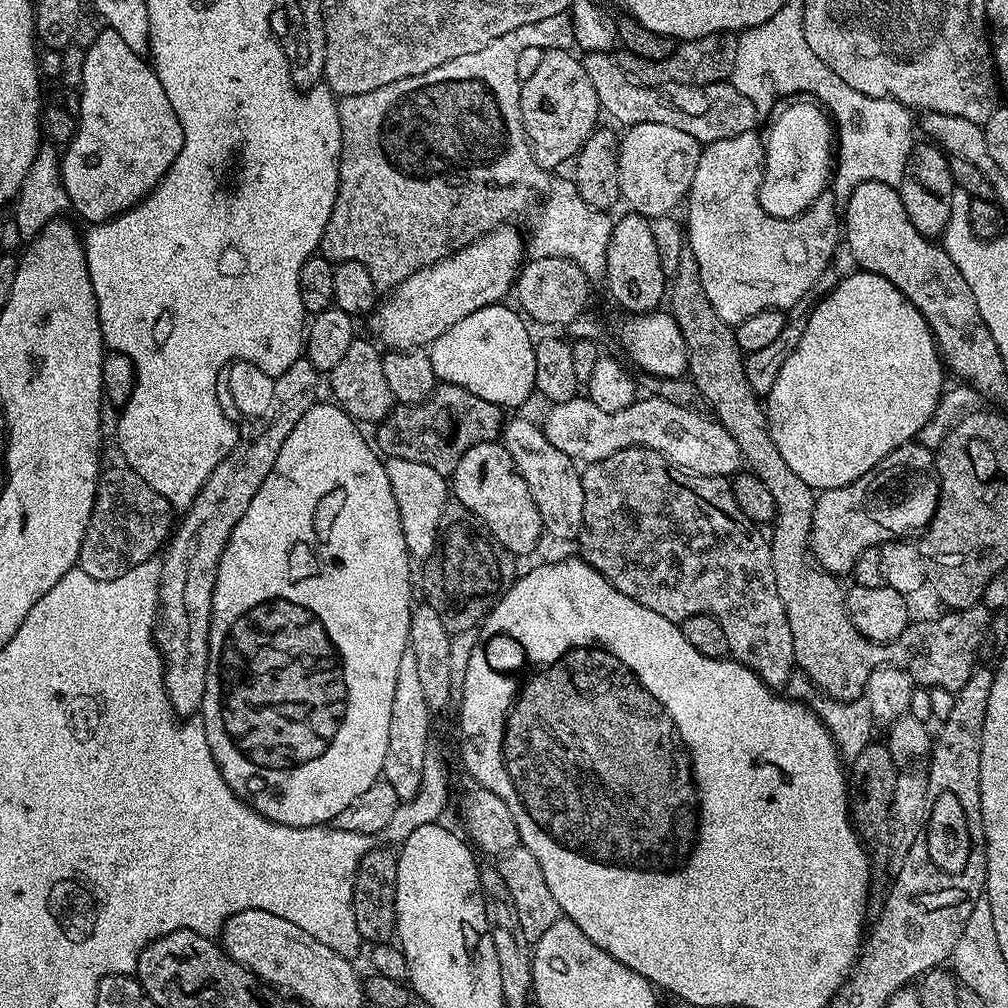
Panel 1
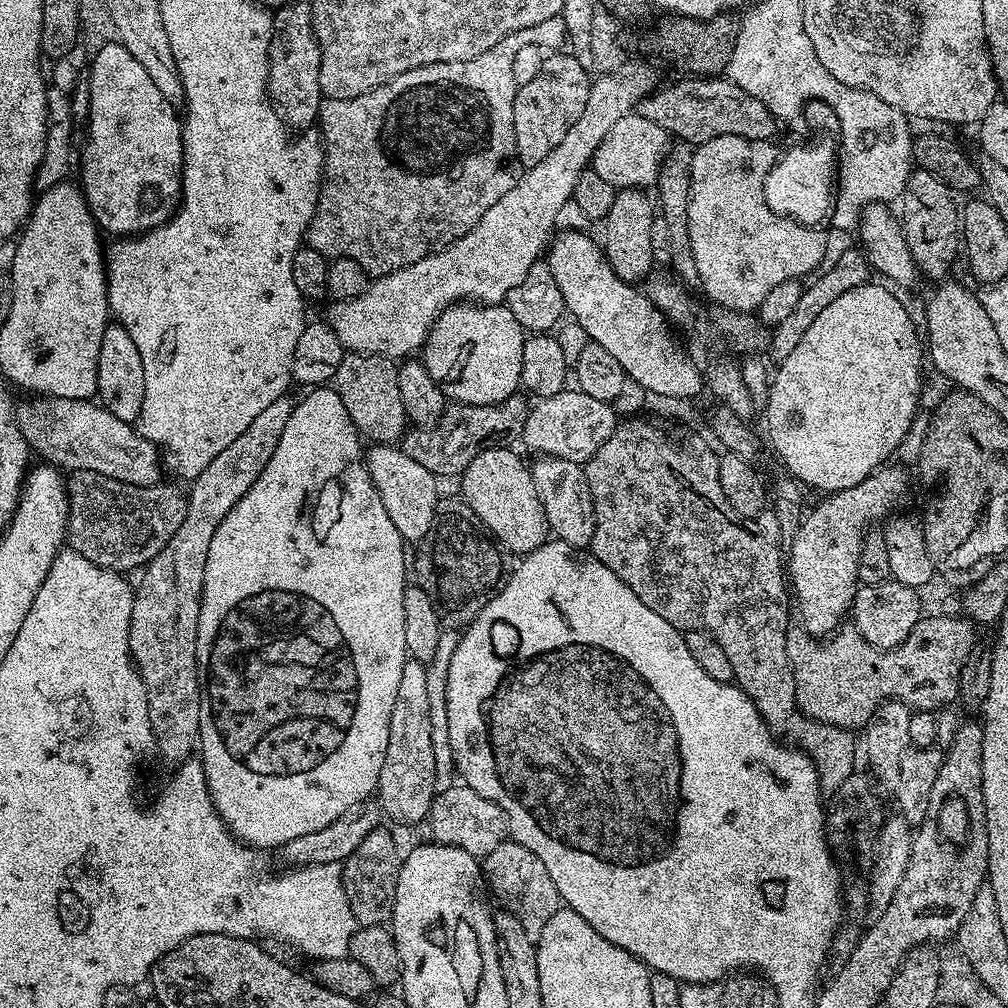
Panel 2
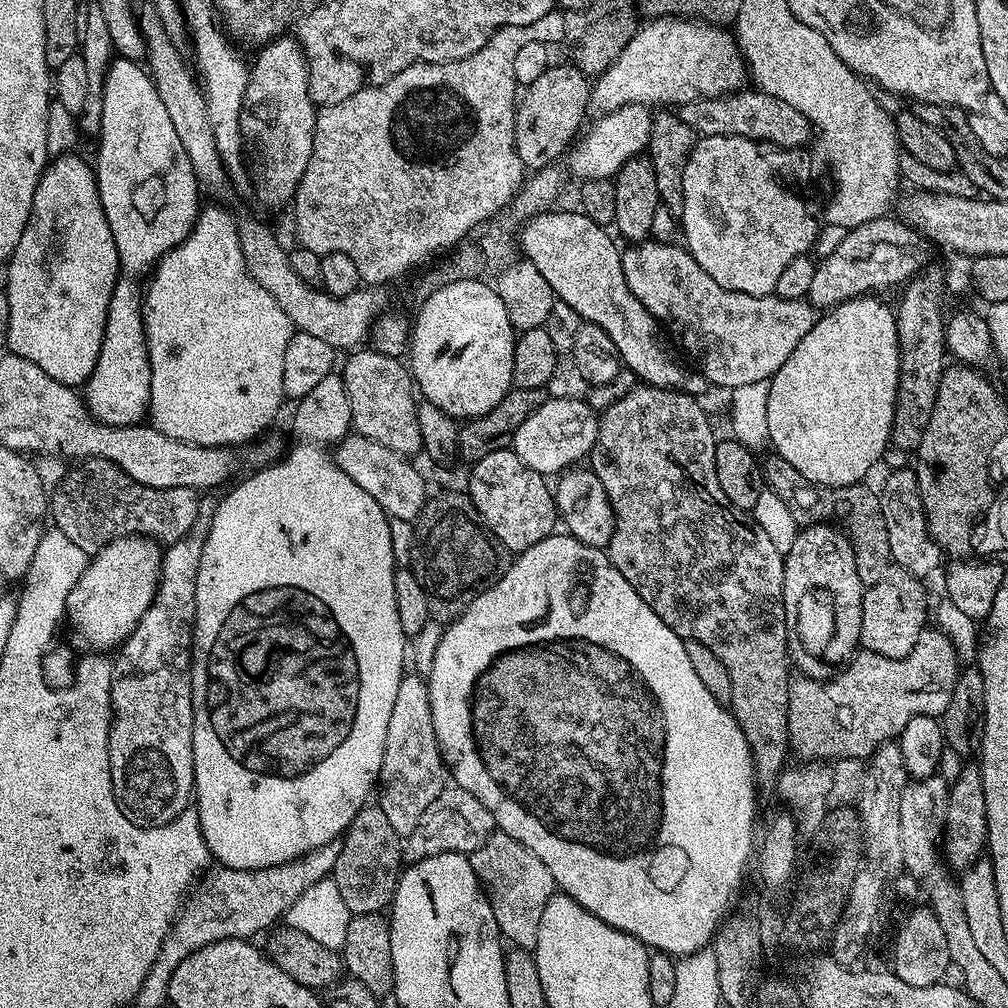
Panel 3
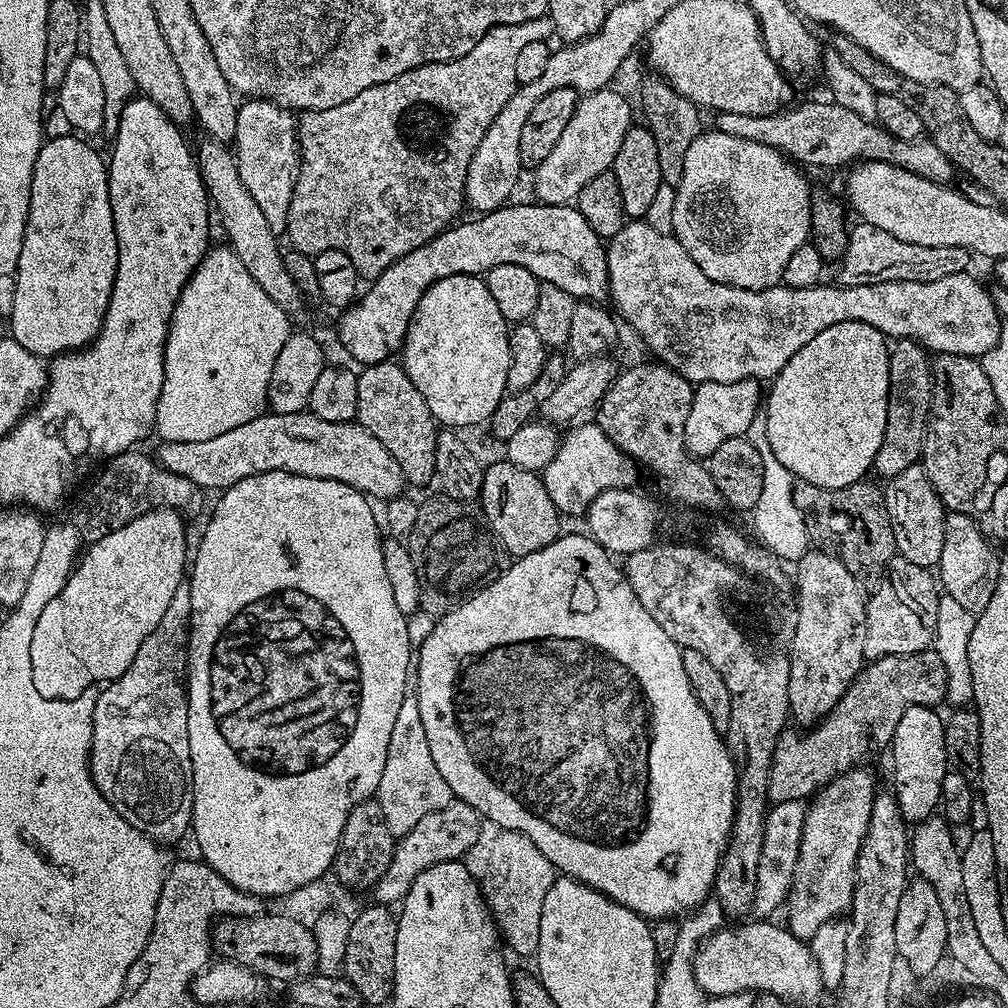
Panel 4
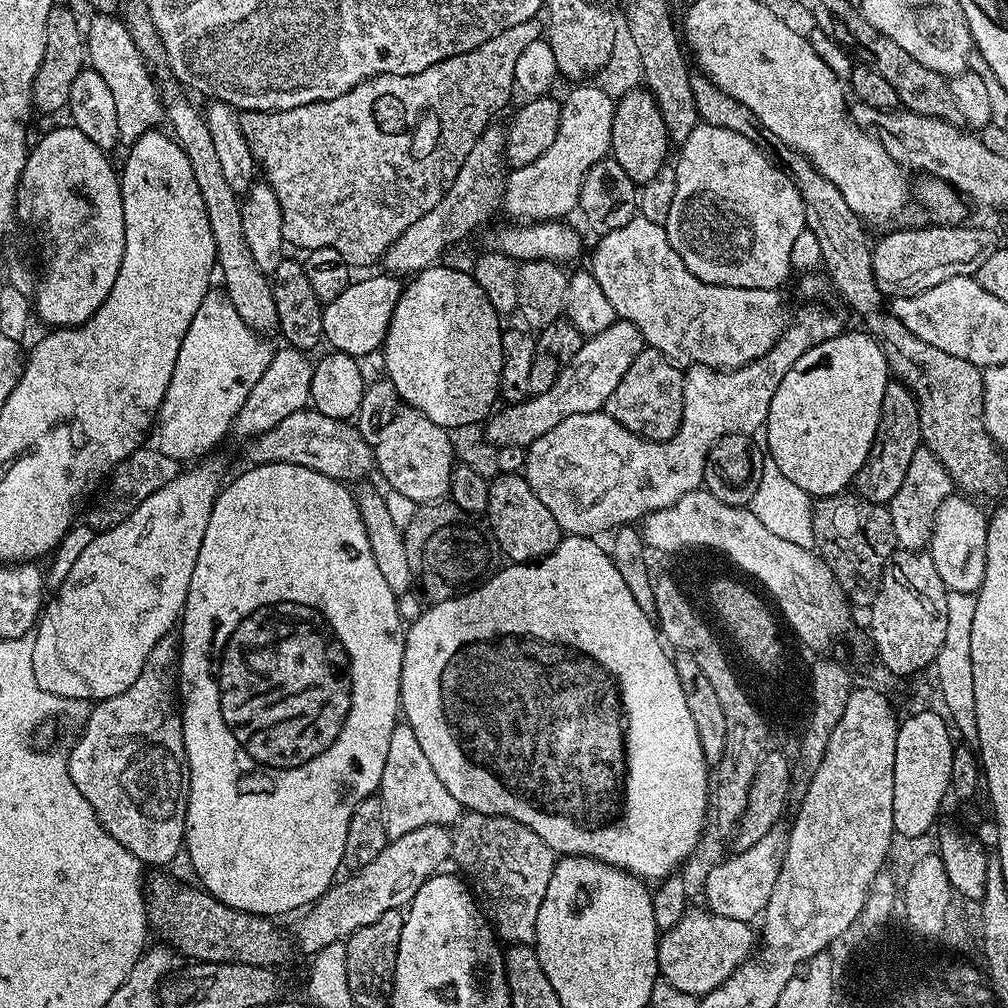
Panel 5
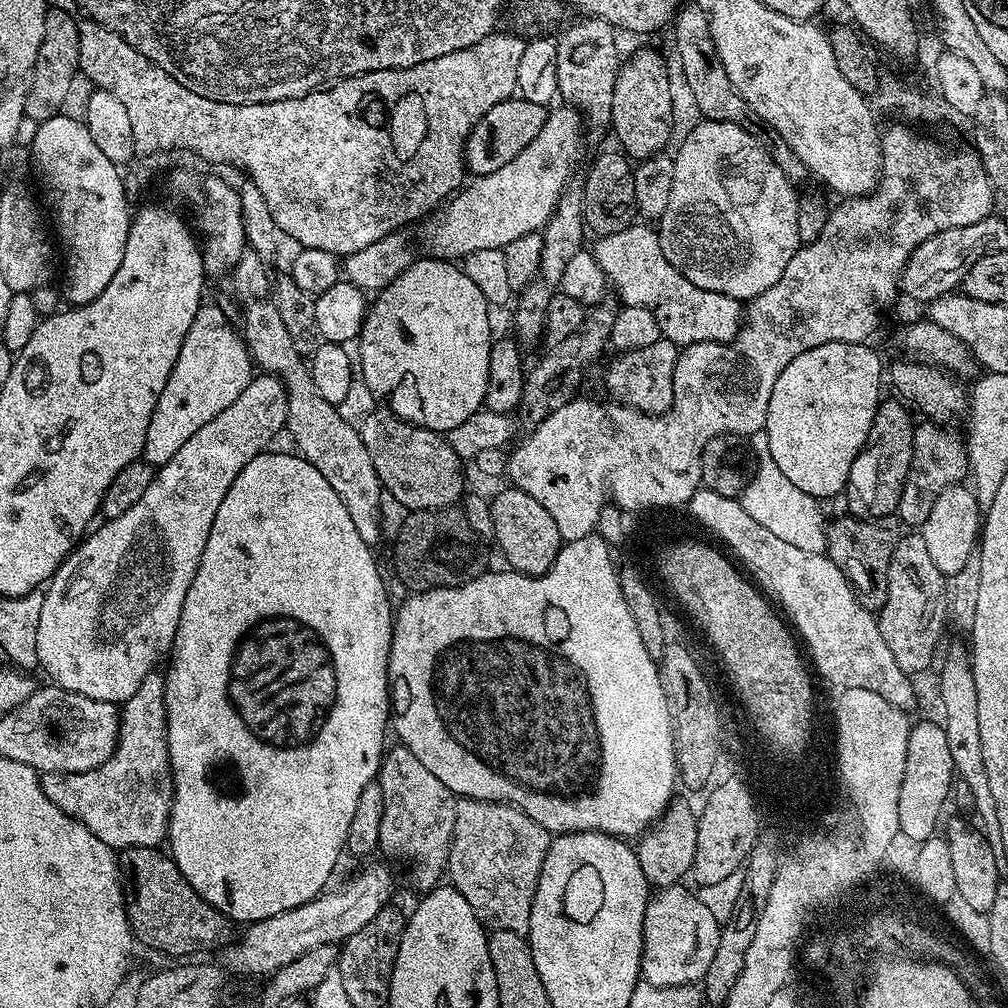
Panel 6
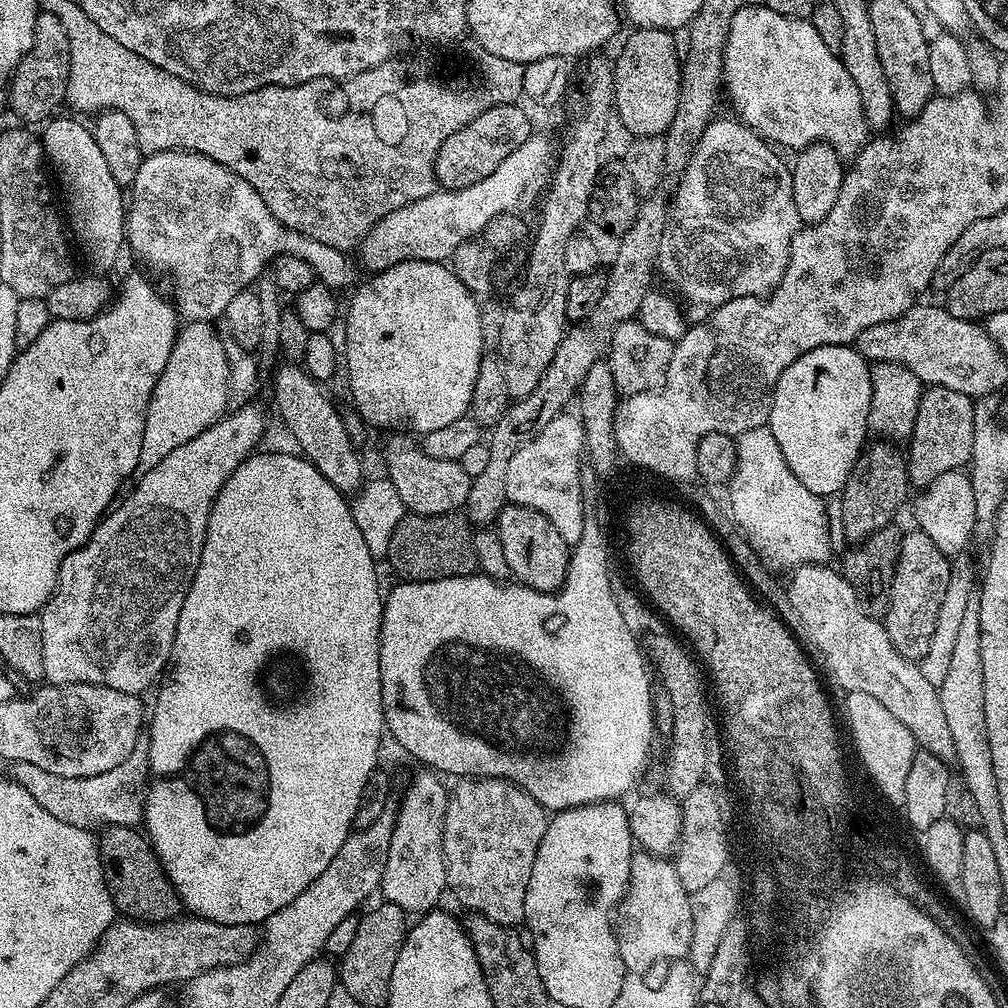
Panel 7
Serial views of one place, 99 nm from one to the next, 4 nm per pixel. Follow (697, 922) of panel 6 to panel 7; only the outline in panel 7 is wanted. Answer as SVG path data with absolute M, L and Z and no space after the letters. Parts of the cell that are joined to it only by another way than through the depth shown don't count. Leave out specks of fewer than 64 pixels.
M643 850L632 858L628 891L614 909L616 941L625 969L632 974L648 974L663 960L681 960L688 955L692 925L692 898L678 882L676 865L671 859Z

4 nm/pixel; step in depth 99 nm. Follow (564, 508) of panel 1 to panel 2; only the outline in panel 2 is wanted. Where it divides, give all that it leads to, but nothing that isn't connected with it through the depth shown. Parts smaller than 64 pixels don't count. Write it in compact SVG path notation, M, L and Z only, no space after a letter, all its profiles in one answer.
M540 456L537 461L537 464L531 465L532 477L544 507L549 533L570 546L587 549L594 538L596 519L583 467L577 461L553 456Z

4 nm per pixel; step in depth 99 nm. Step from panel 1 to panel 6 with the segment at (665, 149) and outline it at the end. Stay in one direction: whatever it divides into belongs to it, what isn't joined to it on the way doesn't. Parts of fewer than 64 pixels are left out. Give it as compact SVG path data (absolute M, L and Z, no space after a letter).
M571 106L553 107L542 130L518 158L510 158L502 170L465 183L441 207L423 221L420 236L429 257L449 262L474 254L474 250L505 248L515 239L540 232L554 214L565 186L573 179L572 167L580 156L582 116Z

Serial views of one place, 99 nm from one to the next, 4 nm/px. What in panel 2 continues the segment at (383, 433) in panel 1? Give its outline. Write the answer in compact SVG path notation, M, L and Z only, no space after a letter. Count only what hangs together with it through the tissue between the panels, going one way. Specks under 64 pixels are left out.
M517 394L506 398L500 404L457 404L449 403L444 413L435 425L430 428L409 427L398 441L398 447L406 454L406 458L414 458L414 462L426 466L436 477L444 476L459 477L482 454L482 450L487 448L502 448L511 445L511 440L519 441L524 434L526 418L528 417L529 401L524 401L523 395Z

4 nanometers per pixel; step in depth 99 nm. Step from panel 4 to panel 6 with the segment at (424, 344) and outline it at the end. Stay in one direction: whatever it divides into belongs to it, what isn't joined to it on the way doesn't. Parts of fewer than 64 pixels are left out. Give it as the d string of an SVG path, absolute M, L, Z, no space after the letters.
M420 258L413 259L413 262L406 270L398 274L398 278L394 278L394 282L390 282L390 286L386 286L380 292L375 293L376 300L367 305L367 312L364 315L364 324L360 328L358 335L358 343L360 342L360 360L358 356L358 376L364 379L364 384L376 396L393 396L394 399L404 399L406 403L413 404L416 407L415 419L419 421L423 427L430 429L432 432L447 434L454 430L466 420L474 415L477 411L484 408L484 399L486 398L486 378L490 374L490 346L494 339L492 333L492 320L488 317L490 305L488 299L482 294L482 290L478 290L478 286L474 286L474 282L470 282L470 278L464 273L463 267L457 266L455 263L442 260L439 258Z

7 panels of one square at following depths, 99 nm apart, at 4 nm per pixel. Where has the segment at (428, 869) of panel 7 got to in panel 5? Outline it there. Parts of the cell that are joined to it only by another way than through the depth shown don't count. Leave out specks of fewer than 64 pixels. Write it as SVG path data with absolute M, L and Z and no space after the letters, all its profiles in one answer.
M403 722L397 723L394 734L390 734L390 750L386 750L386 766L382 766L378 795L382 802L386 834L390 838L410 834L410 830L418 830L418 826L452 826L462 815L458 798L454 798L454 794L442 786L438 774L434 774L434 766L430 766L422 746L418 746L414 730Z

